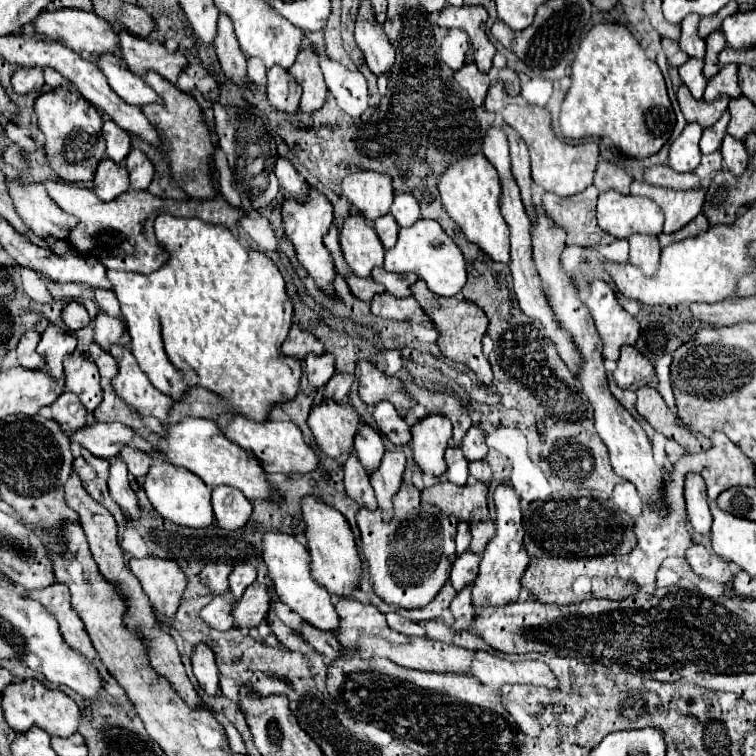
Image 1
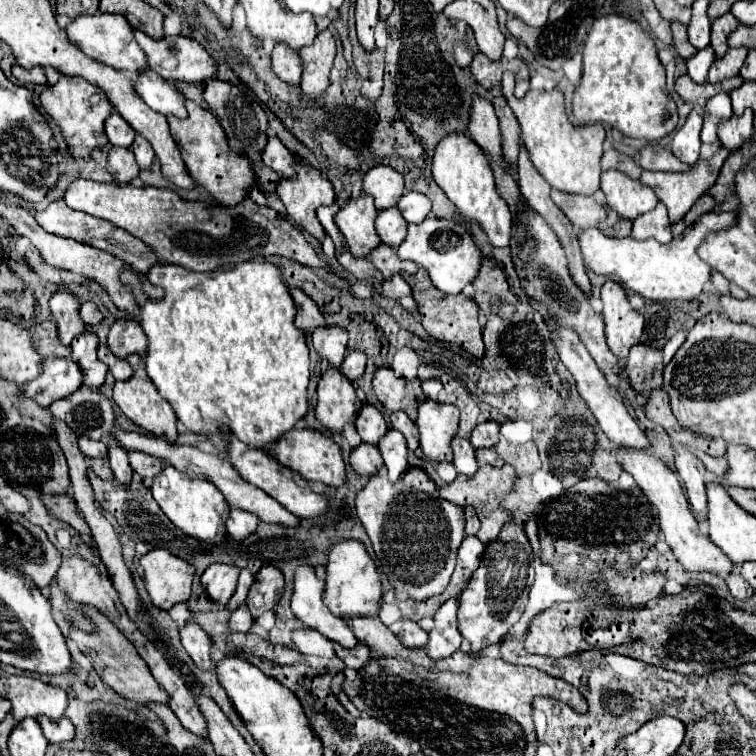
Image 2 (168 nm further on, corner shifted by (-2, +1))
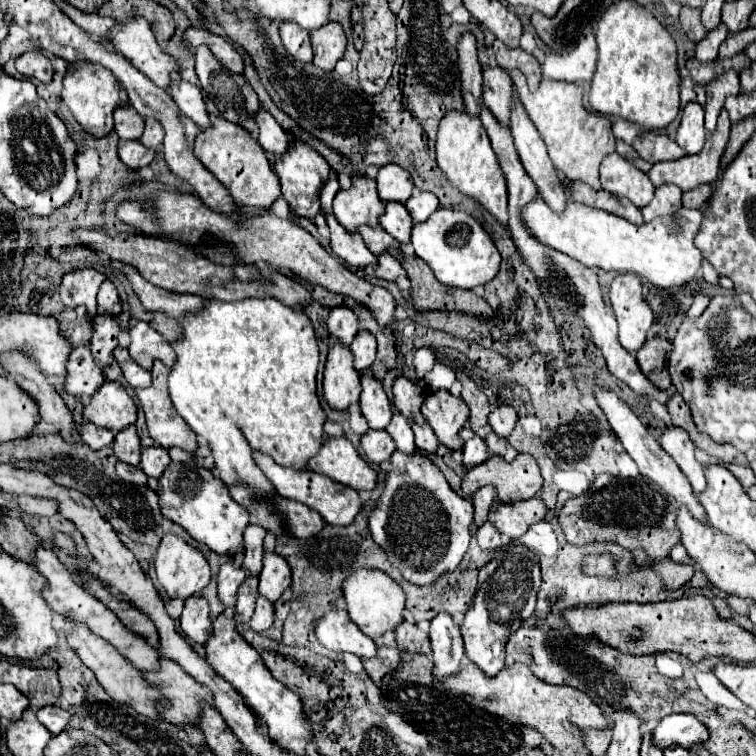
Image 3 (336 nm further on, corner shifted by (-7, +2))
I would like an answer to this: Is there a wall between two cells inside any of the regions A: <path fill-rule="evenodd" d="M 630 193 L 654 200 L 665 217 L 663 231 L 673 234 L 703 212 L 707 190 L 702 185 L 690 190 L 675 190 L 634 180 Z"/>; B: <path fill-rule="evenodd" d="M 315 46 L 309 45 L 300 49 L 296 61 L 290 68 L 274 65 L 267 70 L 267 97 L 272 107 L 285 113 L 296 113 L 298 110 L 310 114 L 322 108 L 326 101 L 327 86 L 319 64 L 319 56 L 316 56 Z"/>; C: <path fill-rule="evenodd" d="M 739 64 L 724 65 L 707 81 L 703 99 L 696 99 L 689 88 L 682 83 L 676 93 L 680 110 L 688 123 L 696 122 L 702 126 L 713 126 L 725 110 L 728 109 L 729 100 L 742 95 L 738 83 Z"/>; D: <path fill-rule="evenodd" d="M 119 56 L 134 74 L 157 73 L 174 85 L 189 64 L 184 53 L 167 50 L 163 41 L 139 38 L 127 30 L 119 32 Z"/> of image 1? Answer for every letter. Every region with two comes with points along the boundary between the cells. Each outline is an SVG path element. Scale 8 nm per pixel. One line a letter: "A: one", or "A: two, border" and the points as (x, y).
A: one
B: two, border (288, 69), (287, 71), (297, 81), (302, 90), (298, 102), (299, 109)
C: two, border (730, 98), (726, 94), (720, 94), (710, 101), (702, 99)
D: one

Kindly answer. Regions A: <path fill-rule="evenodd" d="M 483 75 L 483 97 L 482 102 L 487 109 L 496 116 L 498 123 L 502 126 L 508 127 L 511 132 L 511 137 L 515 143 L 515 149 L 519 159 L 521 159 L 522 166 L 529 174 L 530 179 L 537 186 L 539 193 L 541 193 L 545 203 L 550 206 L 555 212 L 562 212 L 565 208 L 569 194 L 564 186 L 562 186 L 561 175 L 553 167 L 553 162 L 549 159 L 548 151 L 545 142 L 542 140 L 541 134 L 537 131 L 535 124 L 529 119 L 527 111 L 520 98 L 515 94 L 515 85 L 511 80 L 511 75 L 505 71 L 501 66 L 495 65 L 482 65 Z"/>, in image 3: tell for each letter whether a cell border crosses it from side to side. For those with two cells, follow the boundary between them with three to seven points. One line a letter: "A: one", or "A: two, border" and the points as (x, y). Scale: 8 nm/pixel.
A: two, border (514, 93), (511, 97), (508, 126)

